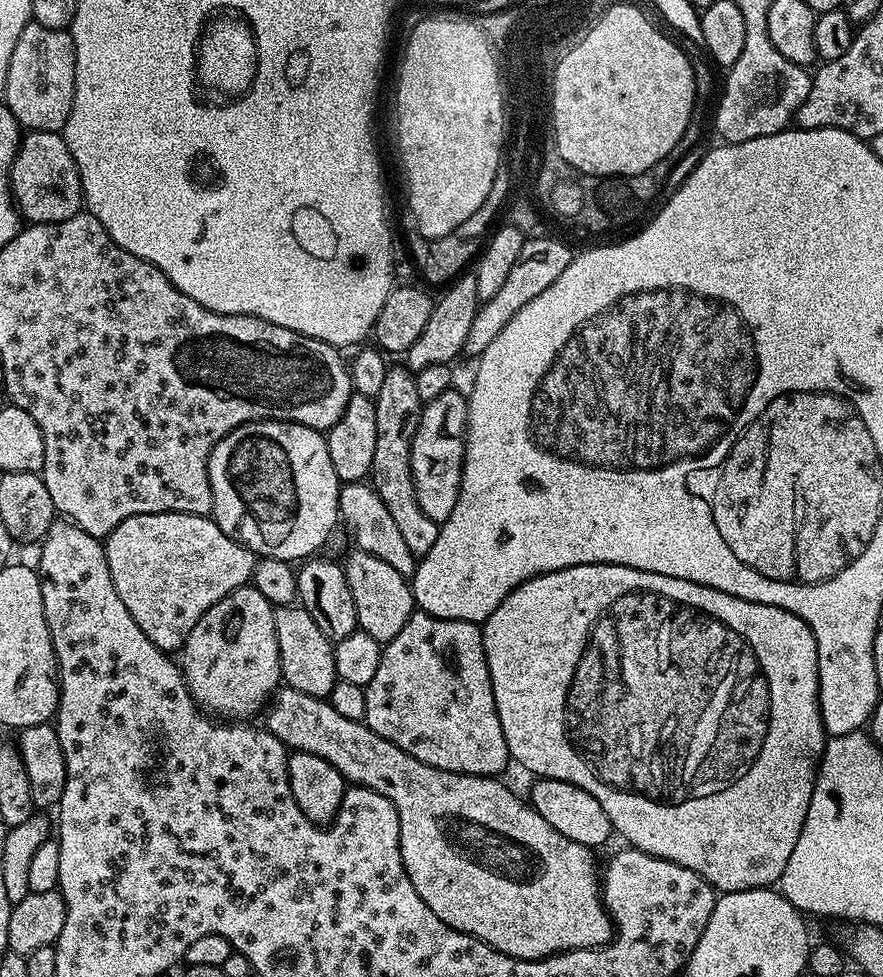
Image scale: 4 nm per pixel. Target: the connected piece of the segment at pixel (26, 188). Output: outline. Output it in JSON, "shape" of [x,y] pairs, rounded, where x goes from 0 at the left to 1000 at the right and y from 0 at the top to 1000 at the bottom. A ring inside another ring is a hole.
{"shape":[[[28,134],[18,150],[18,161],[9,175],[9,186],[14,204],[32,229],[75,227],[75,223],[84,223],[95,213],[88,170],[68,135]]]}

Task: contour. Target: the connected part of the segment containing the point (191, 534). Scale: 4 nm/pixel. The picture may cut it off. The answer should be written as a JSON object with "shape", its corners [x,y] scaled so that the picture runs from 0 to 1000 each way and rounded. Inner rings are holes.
{"shape":[[[205,524],[152,526],[147,530],[143,530],[143,534],[138,534],[121,549],[117,554],[117,559],[120,575],[125,579],[125,592],[129,592],[129,604],[134,604],[134,612],[138,612],[143,624],[147,624],[147,633],[152,633],[152,637],[156,637],[161,649],[165,649],[165,653],[170,653],[170,657],[174,657],[174,661],[179,661],[191,669],[203,668],[207,664],[215,645],[220,645],[220,641],[224,641],[224,633],[229,633],[229,628],[233,628],[233,624],[238,624],[238,620],[242,620],[242,616],[256,612],[256,608],[277,601],[284,595],[292,572],[290,566],[282,563],[277,557],[272,557],[264,549],[251,547],[251,542],[247,542],[247,538],[239,528],[221,528]]]}

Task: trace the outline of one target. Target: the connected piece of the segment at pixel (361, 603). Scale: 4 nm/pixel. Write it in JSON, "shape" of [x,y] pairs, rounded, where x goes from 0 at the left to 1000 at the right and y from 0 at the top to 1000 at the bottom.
{"shape":[[[399,563],[387,580],[392,588],[392,596],[396,596],[396,608],[401,608],[401,624],[405,624],[403,638],[407,646],[419,649],[419,653],[438,657],[445,655],[460,641],[460,637],[469,625],[467,600],[463,591],[451,588],[446,579],[433,575],[433,571],[424,571],[424,567],[414,567]]]}

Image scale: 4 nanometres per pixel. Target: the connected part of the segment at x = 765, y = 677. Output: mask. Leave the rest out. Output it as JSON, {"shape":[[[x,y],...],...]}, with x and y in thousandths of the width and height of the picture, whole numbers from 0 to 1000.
{"shape":[[[660,577],[592,594],[566,617],[564,624],[559,624],[559,628],[555,628],[555,633],[548,636],[546,646],[550,678],[555,686],[555,698],[559,706],[559,719],[564,727],[564,735],[569,739],[569,751],[573,751],[575,773],[583,781],[586,778],[596,789],[604,790],[604,795],[646,800],[650,805],[664,809],[664,813],[673,813],[673,817],[677,817],[678,823],[682,824],[682,829],[686,829],[686,837],[691,837],[694,849],[701,855],[703,852],[711,859],[708,861],[715,867],[727,870],[737,876],[763,882],[768,886],[777,886],[777,890],[786,890],[786,895],[795,895],[795,899],[800,899],[800,903],[804,903],[812,914],[867,909],[882,902],[886,890],[890,890],[890,882],[895,882],[895,874],[899,871],[900,864],[904,863],[904,854],[908,854],[908,841],[913,841],[913,829],[917,829],[917,817],[922,813],[924,787],[929,785],[929,773],[933,770],[935,760],[933,740],[929,734],[929,711],[926,710],[926,661],[922,649],[912,635],[881,620],[849,616],[845,612],[831,612],[831,608],[822,608],[818,604],[809,604],[804,600],[795,600],[772,592],[718,583],[713,579],[704,579],[703,577]]]}

